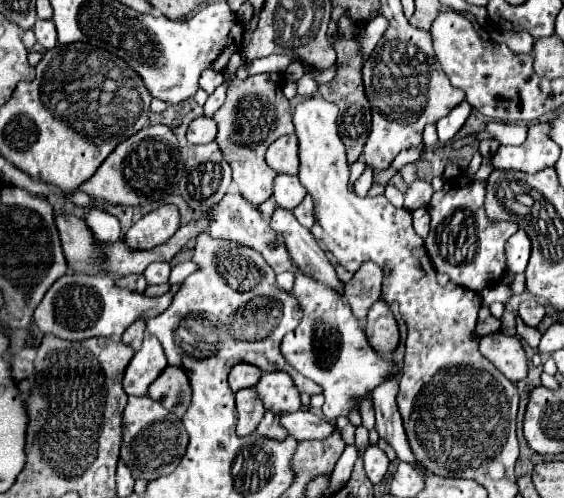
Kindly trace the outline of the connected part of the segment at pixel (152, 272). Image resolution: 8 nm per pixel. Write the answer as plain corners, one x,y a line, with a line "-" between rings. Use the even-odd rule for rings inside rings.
155,262
145,270
145,278
149,284
165,284
169,280
171,266
167,262

